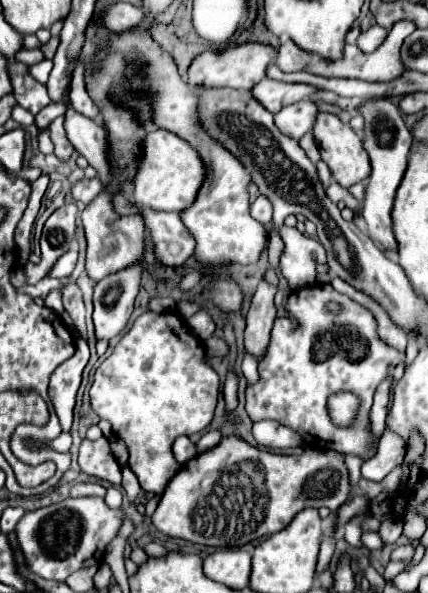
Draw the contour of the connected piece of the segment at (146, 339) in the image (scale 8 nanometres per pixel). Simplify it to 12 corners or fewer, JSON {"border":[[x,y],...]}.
{"border":[[145,312],[89,396],[141,488],[181,468],[219,376],[187,324]]}

